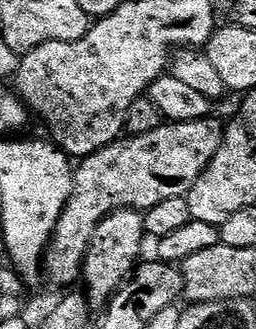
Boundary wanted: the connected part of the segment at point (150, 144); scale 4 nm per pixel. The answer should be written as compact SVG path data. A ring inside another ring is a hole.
M215 118L193 122L162 122L148 133L124 135L91 156L82 157L71 178L71 197L57 222L50 242L47 243L47 252L43 255L46 275L48 272L59 284L78 281L83 275L83 259L93 238L93 230L97 230L99 223L109 214L122 208L146 210L157 206L157 202L166 202L168 198L186 196L193 182L197 182L199 175L205 170L205 166L213 162L213 154L217 154L223 141L223 130L224 125L218 124Z

